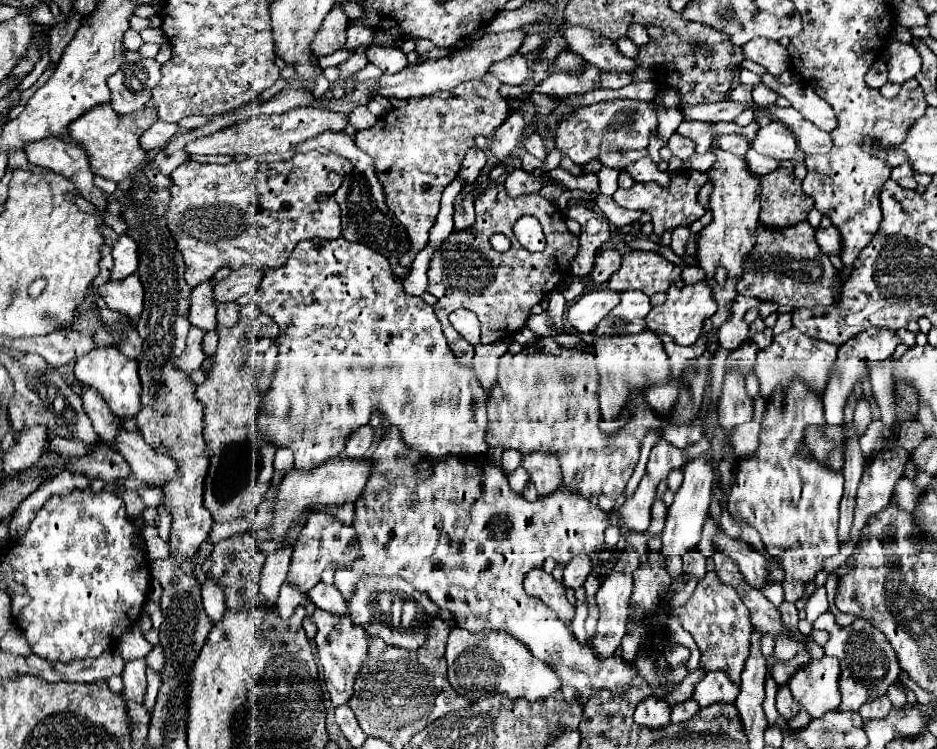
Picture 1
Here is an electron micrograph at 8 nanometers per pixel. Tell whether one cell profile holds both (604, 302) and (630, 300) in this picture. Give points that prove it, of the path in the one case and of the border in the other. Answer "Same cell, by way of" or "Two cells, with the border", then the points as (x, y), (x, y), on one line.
Two cells, with the border (592, 333), (597, 328), (597, 325), (599, 325), (600, 322), (605, 321), (606, 316), (619, 304), (620, 294)

